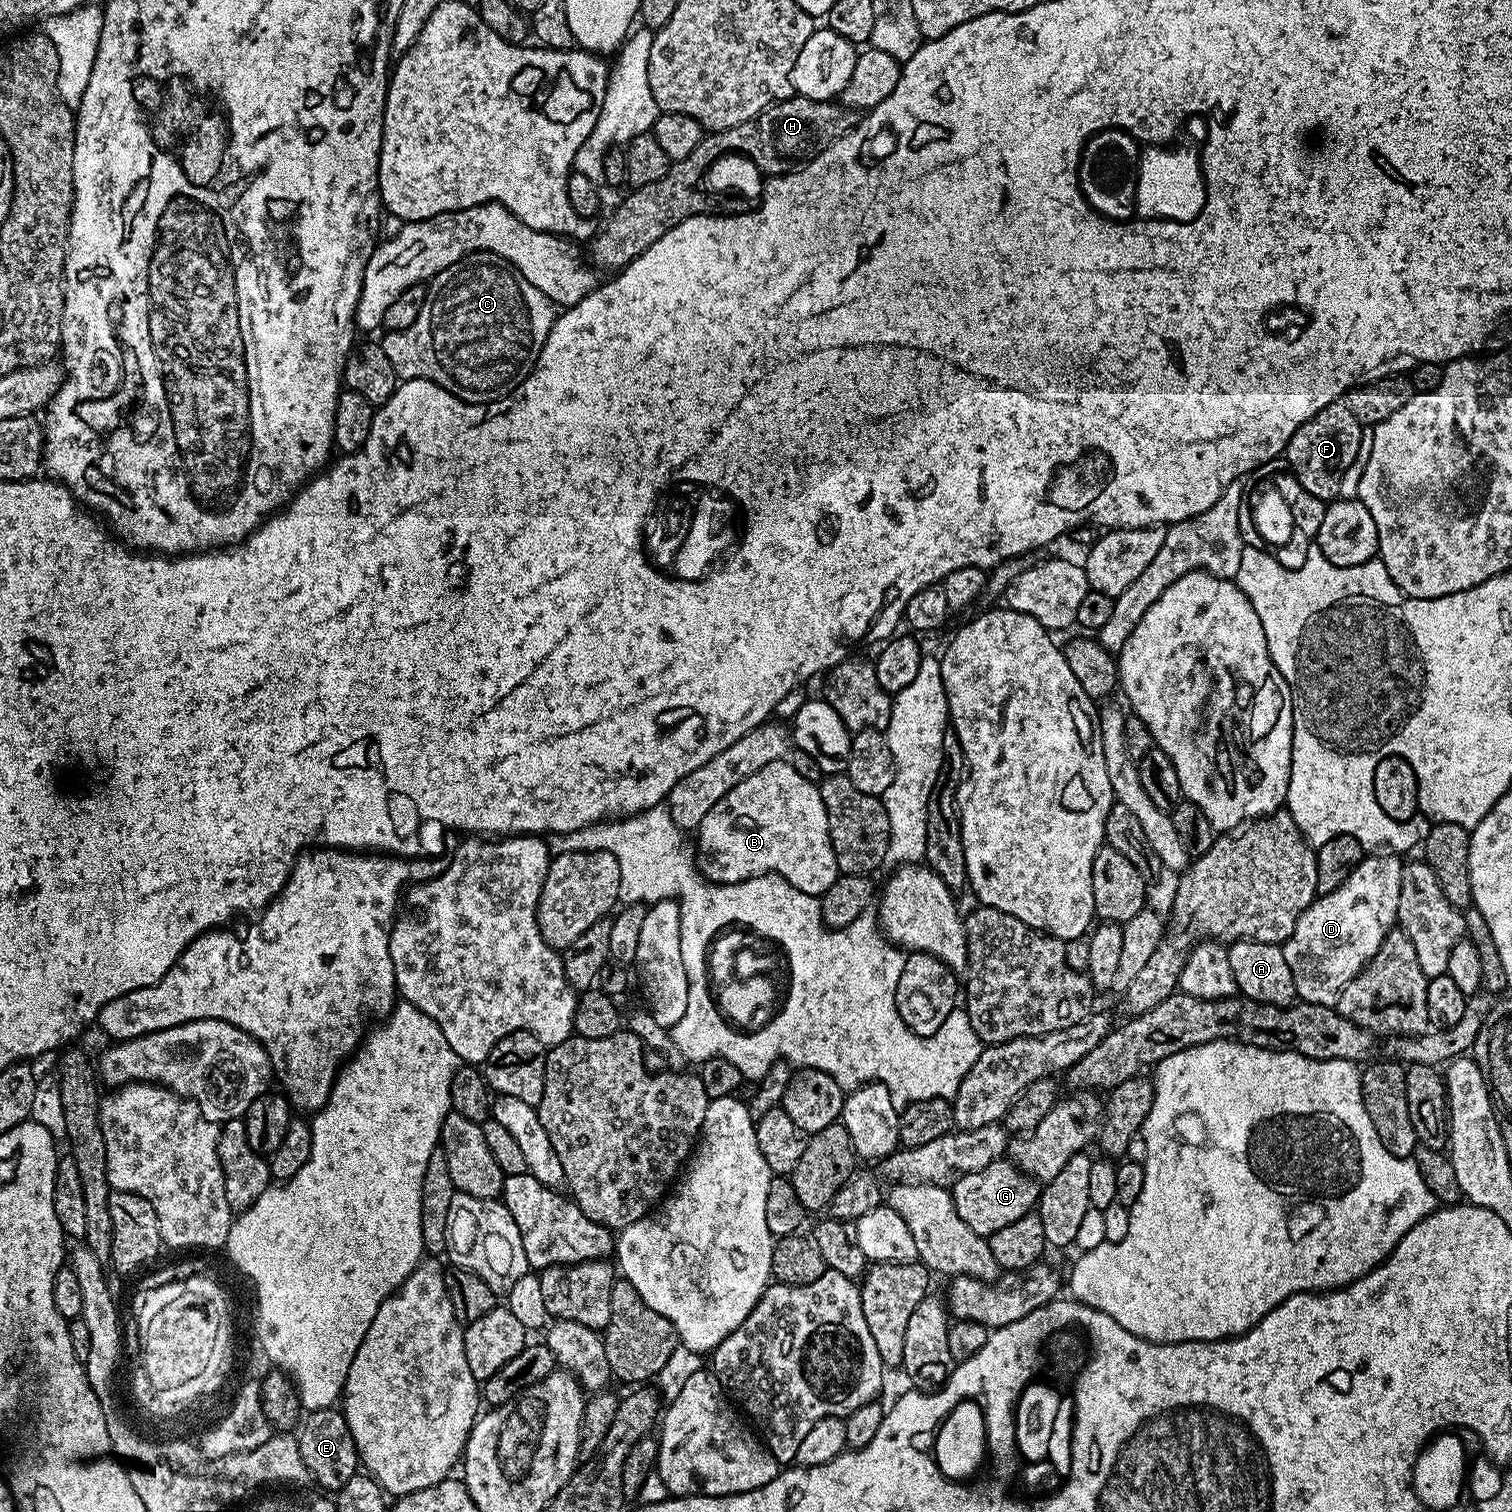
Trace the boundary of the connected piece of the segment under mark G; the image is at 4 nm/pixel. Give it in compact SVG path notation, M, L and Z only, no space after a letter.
M1001 1158L990 1162L982 1170L966 1174L950 1188L954 1210L958 1210L958 1218L974 1230L974 1234L990 1237L1002 1226L1010 1226L1010 1222L1018 1222L1018 1218L1037 1207L1041 1185L1017 1168L1011 1160Z

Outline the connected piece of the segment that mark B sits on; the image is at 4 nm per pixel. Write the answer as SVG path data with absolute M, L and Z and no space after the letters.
M787 759L770 762L770 766L762 766L758 774L742 778L738 786L734 786L723 798L714 802L714 810L710 810L706 818L702 818L698 835L699 851L708 855L708 860L701 859L698 867L714 884L737 884L751 876L775 874L786 878L786 882L790 882L798 890L821 897L826 890L830 890L830 886L834 886L837 876L841 875L834 846L830 842L826 806L822 806L819 787L813 781L802 778L802 774L798 774L798 770L794 770Z

